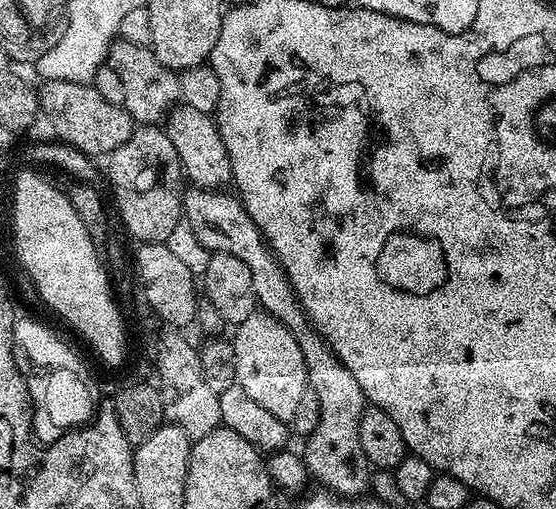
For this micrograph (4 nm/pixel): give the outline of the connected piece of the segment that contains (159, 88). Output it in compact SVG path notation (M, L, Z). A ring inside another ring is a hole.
M116 39L107 52L106 63L117 70L117 78L121 78L121 87L124 90L122 107L127 109L136 125L158 125L172 107L180 103L178 75L166 68L150 47Z

